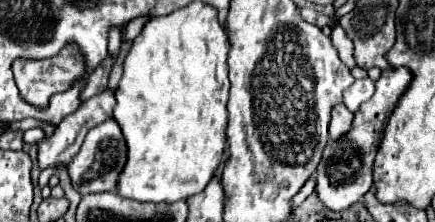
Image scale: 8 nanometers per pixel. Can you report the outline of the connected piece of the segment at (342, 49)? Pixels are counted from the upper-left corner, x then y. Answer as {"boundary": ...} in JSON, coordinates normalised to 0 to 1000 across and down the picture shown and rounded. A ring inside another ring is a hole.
{"boundary":[[[779,113],[766,122],[761,185],[766,185],[766,203],[775,212],[784,275],[789,275],[802,311],[821,302],[821,284],[816,284],[816,266],[811,266],[811,194],[807,194],[807,176],[793,158],[793,140],[789,140]]]}

